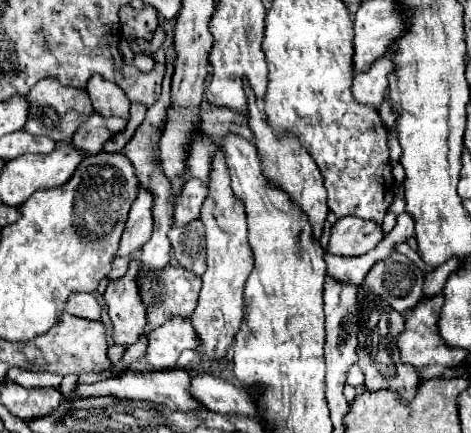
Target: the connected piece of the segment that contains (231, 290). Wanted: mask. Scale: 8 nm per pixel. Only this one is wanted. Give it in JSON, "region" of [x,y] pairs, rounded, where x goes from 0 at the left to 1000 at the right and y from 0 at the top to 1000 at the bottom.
{"region":[[[461,344],[452,358],[444,455],[427,483],[427,510],[439,547],[439,626],[431,630],[431,663],[423,677],[423,704],[406,727],[410,755],[423,769],[427,801],[418,815],[439,824],[469,824],[495,792],[516,737],[516,663],[537,621],[537,584],[524,557],[524,501],[516,469],[490,436],[486,390],[478,381],[473,349]]]}

